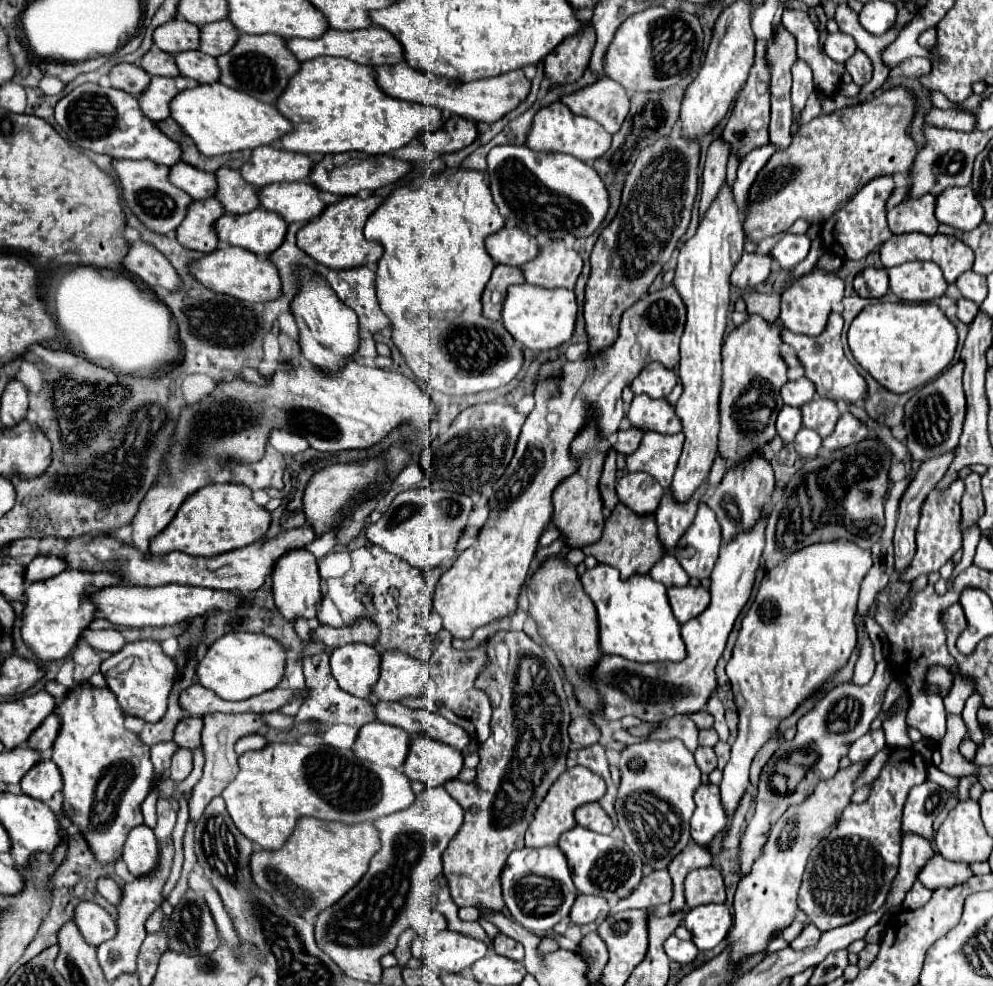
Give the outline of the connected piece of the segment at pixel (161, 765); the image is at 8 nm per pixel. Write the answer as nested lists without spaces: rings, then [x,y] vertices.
[[[170,740],[170,742],[160,742],[160,744],[154,744],[154,746],[152,746],[152,764],[154,764],[156,774],[158,774],[160,778],[166,776],[166,770],[170,768],[170,760],[172,760],[176,748],[178,748],[178,744],[176,744],[174,740]]]

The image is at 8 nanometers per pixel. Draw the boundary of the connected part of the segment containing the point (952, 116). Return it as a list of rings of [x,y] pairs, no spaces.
[[[934,108],[932,112],[928,112],[926,122],[932,124],[932,126],[938,126],[938,128],[950,128],[950,130],[960,130],[960,132],[962,130],[964,132],[976,130],[974,116],[968,114],[968,112],[958,112],[958,110],[940,110],[940,108]]]

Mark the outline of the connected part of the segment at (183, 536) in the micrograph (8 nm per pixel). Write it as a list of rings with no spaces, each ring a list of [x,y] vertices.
[[[208,484],[204,488],[200,488],[196,494],[192,494],[178,510],[178,514],[174,516],[174,520],[152,540],[150,544],[150,552],[156,556],[164,556],[168,552],[184,552],[190,556],[204,556],[204,558],[212,558],[236,548],[244,548],[256,540],[260,540],[266,530],[270,528],[270,512],[266,512],[264,508],[260,508],[254,498],[252,498],[252,490],[244,488],[242,484]]]

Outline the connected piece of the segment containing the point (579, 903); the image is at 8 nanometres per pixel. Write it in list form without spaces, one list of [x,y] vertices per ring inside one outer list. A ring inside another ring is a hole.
[[[578,894],[576,904],[572,906],[570,912],[570,920],[574,924],[590,924],[590,922],[598,922],[604,920],[608,914],[608,902],[600,896],[584,896]]]

